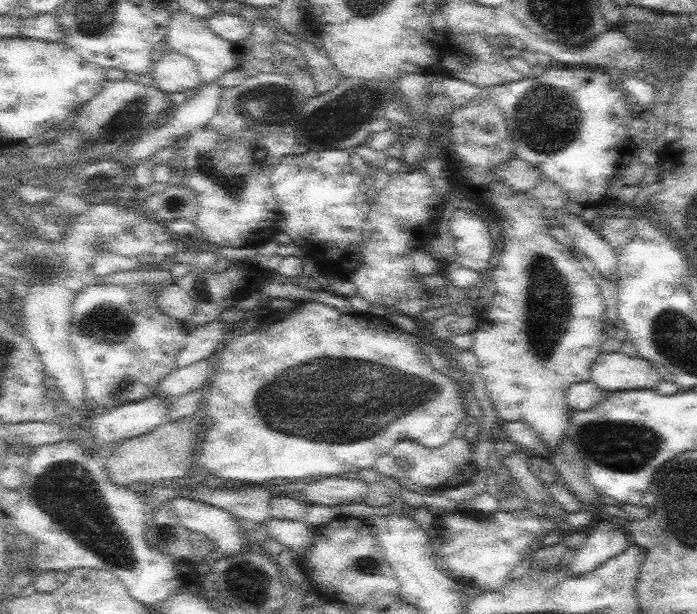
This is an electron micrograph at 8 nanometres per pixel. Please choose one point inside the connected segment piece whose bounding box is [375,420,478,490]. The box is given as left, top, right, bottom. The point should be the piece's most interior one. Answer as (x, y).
(453, 464)

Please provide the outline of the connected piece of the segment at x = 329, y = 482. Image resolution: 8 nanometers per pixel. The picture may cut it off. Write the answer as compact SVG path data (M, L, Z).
M326 477L321 479L318 482L314 482L312 486L308 486L308 488L300 488L300 490L306 495L302 495L301 500L306 502L306 504L310 505L314 504L323 504L326 506L338 506L339 504L350 504L358 503L359 500L363 500L363 498L369 493L368 490L373 487L372 485L368 485L362 477Z

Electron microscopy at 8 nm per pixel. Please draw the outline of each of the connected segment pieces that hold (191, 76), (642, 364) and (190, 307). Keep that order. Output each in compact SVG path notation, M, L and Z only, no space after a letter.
M168 50L154 60L151 75L160 90L190 94L202 84L196 63L189 56Z
M624 352L601 353L592 364L589 380L598 384L605 392L640 390L644 388L656 389L664 379L654 366L644 358L630 358Z
M178 281L168 286L163 286L163 292L159 294L157 301L159 302L160 310L182 322L190 322L195 308L197 308L195 300L181 289Z

